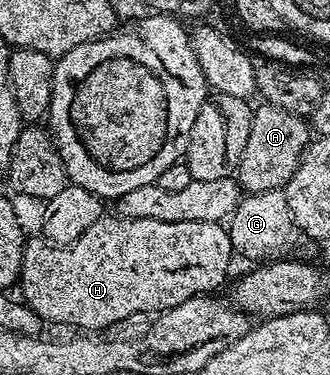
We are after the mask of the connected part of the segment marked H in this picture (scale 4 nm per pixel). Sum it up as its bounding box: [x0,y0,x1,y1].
[18,213,234,329]

